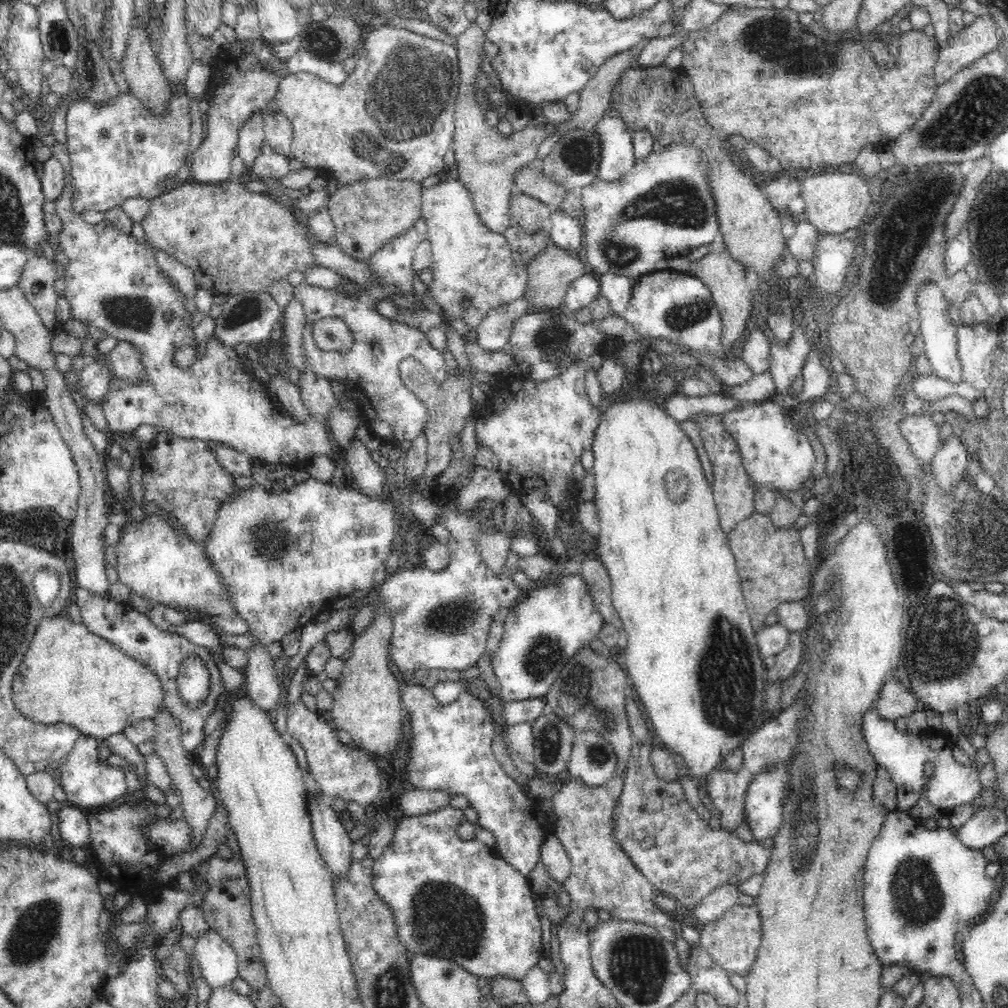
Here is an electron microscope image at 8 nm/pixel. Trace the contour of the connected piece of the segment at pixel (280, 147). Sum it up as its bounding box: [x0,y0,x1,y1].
[264,112,293,157]

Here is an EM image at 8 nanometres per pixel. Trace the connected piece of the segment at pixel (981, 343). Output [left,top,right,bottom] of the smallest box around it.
[956,323,999,391]

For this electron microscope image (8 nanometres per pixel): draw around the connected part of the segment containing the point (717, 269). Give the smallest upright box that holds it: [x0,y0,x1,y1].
[688,249,755,350]

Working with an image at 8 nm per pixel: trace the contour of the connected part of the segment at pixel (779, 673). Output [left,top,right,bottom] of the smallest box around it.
[766,632,804,685]

